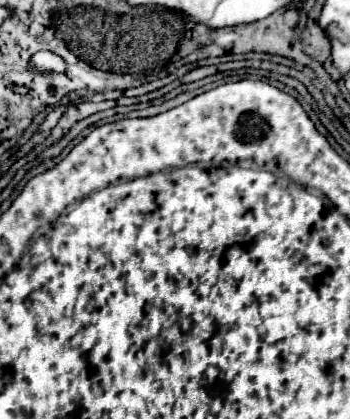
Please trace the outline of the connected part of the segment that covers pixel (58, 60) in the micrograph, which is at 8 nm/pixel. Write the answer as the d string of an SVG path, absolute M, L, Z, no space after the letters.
M37 51L29 59L29 69L35 73L63 73L67 69L67 63L53 51Z

